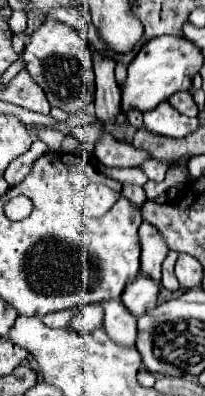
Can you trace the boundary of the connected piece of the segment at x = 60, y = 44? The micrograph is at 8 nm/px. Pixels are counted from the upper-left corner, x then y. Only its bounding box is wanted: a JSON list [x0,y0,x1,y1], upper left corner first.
[22,18,94,114]

